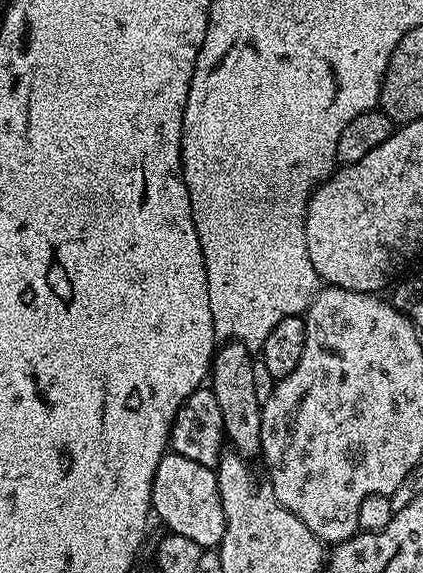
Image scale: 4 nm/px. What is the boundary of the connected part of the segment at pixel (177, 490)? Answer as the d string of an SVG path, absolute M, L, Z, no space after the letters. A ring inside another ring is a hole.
M168 451L157 466L157 474L153 474L153 490L151 491L151 510L161 523L167 527L168 533L176 532L181 538L189 538L197 542L204 550L218 549L225 534L225 510L221 510L221 494L217 490L215 468L206 468L190 458L185 458L175 451Z

